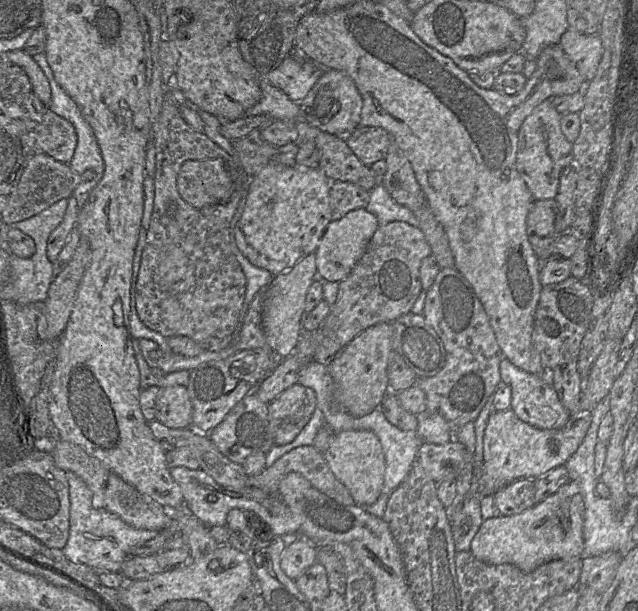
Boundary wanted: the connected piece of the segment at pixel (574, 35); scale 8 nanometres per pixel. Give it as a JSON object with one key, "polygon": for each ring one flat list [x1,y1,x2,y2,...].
{"polygon":[[569,27,561,36,559,44,576,65,584,81,589,83,603,55,599,30,598,33,580,33]]}

